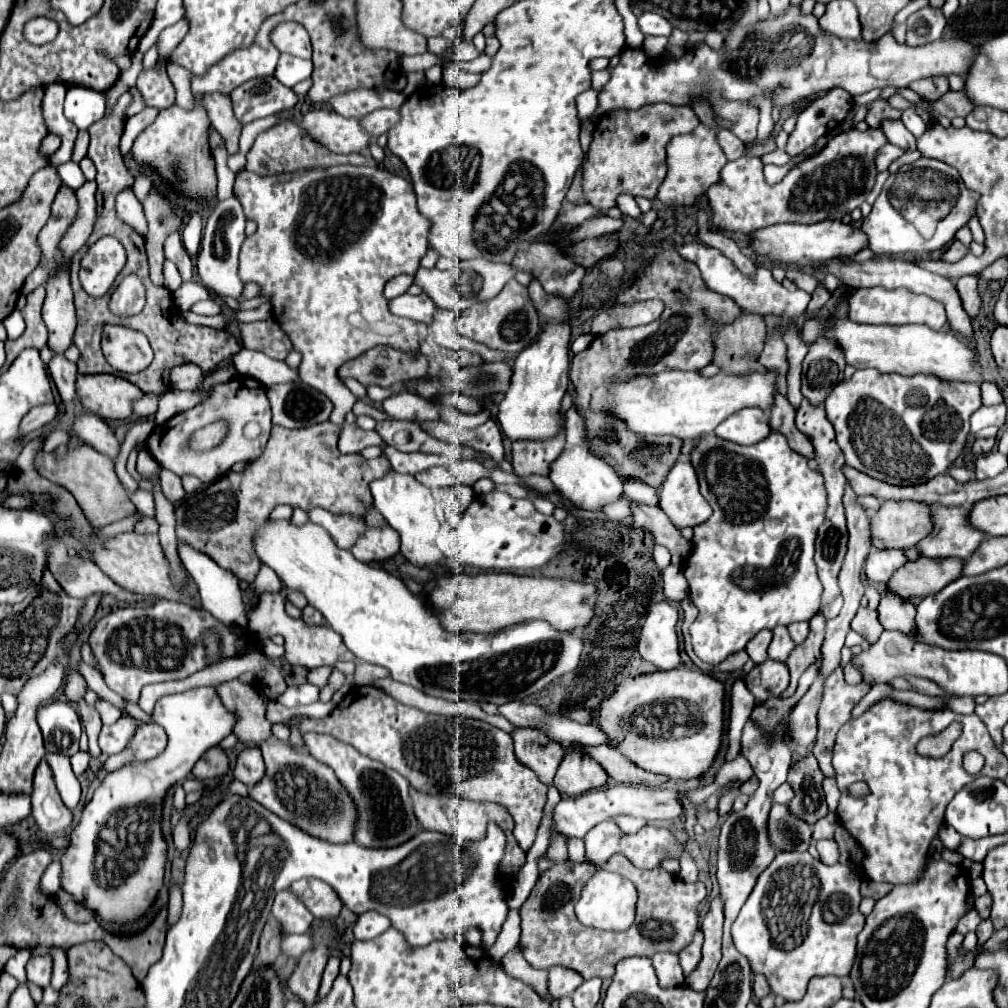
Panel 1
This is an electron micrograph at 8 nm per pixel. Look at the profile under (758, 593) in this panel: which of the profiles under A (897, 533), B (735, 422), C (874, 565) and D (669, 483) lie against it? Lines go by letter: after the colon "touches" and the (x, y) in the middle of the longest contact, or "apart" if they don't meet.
A: apart
B: touches (737, 443)
C: apart
D: touches (700, 492)

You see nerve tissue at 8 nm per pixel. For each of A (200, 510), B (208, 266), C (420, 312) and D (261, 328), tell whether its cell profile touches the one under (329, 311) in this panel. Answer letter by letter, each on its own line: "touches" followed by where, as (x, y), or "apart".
A: touches (334, 423)
B: touches (238, 262)
C: touches (402, 316)
D: touches (284, 331)

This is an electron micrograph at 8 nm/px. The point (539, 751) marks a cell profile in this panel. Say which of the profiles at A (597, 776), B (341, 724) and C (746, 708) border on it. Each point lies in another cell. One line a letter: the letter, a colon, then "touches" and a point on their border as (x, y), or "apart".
A: touches (557, 767)
B: touches (525, 764)
C: apart

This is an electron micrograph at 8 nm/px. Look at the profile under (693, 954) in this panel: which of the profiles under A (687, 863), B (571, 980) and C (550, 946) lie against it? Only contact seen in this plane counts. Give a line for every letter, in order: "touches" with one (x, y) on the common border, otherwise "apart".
A: apart
B: apart
C: touches (689, 941)

